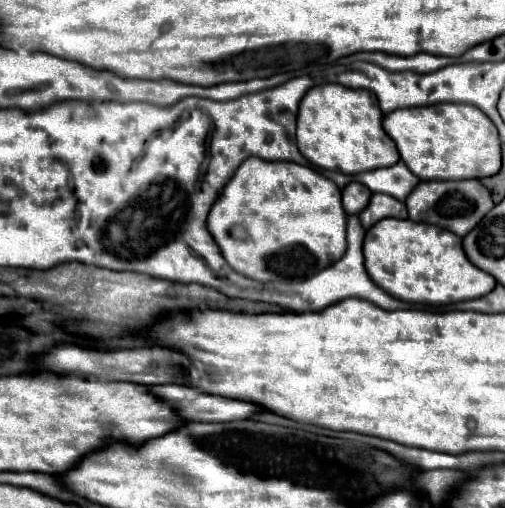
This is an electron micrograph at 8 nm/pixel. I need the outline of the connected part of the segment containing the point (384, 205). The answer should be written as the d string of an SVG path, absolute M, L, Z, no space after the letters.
M372 195L368 207L364 211L360 211L360 221L364 229L370 229L374 223L378 223L384 217L398 217L398 219L406 219L408 211L404 207L404 203L400 203L398 199L392 199L390 195Z

